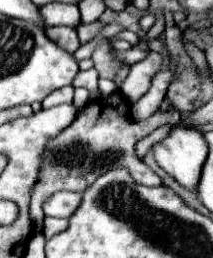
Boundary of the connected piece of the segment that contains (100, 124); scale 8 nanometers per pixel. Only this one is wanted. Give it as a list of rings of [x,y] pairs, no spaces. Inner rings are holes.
[[[115,92],[107,98],[99,98],[95,102],[87,102],[77,118],[59,134],[55,136],[45,154],[39,168],[39,178],[31,190],[31,202],[29,202],[29,216],[35,226],[35,232],[41,232],[43,224],[43,202],[49,198],[49,194],[55,194],[59,190],[69,192],[83,192],[87,186],[91,186],[101,174],[105,174],[111,168],[129,168],[135,182],[143,186],[161,186],[161,178],[147,168],[135,154],[137,140],[151,134],[155,128],[165,124],[177,124],[181,120],[181,114],[177,110],[157,110],[147,120],[133,120],[129,114],[129,104],[121,96],[121,92]]]

